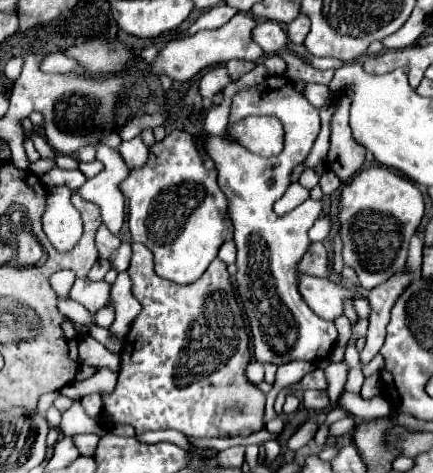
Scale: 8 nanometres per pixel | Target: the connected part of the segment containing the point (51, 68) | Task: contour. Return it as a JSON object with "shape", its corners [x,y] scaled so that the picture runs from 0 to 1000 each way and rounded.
{"shape":[[[113,112],[95,129],[95,150],[104,154],[164,154],[178,146],[178,129],[164,121],[150,121],[145,112]]]}

